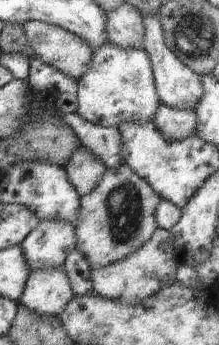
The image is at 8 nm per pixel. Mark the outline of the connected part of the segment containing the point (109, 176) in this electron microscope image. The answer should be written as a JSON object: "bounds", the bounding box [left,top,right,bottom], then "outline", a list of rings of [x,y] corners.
{"bounds":[75,164,161,269],"outline":[[[122,164],[116,169],[106,169],[98,185],[85,196],[79,197],[80,213],[75,223],[76,248],[87,257],[92,269],[105,268],[108,264],[119,262],[139,250],[159,227],[155,213],[161,197],[130,166]]]}

